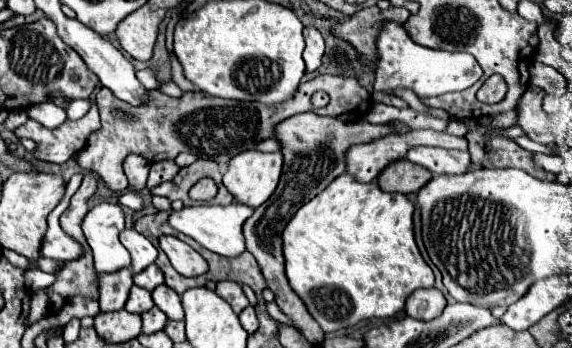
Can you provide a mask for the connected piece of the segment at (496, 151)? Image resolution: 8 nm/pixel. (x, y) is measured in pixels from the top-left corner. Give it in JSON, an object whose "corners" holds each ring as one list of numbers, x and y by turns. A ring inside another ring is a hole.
{"corners":[[517,110,497,114,490,123,478,123,475,130,469,130,466,138,469,142,469,153,473,163,480,163,485,168,521,168,533,174,539,180,555,182,555,174,543,172,533,166,531,152,517,146,513,140,503,135,492,134,491,129,506,129,517,120]]}

